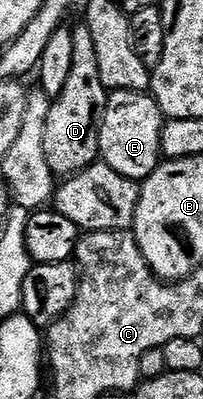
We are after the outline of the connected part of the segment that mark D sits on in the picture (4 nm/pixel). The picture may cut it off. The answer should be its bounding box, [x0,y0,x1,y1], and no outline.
[43,24,109,179]

